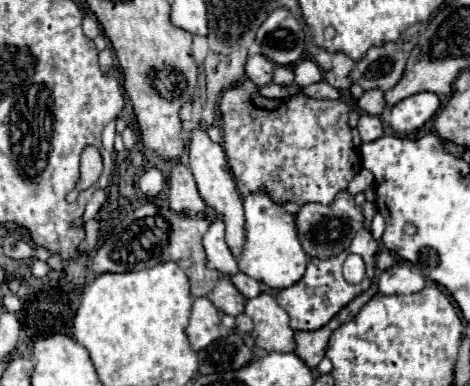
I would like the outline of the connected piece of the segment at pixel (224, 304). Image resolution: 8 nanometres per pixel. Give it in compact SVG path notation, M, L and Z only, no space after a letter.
M221 276L209 294L213 300L215 308L229 314L229 316L239 316L245 310L245 296L233 286L233 282L227 276Z

